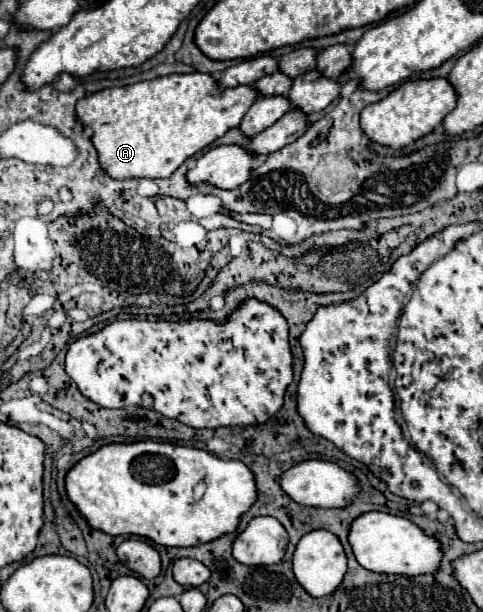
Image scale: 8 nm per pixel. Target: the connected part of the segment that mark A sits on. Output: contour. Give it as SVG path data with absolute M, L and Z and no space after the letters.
M194 71L96 91L78 101L76 113L84 127L92 129L100 165L110 177L158 179L170 177L188 157L212 145L232 127L238 127L256 99L258 93L252 85L220 89L210 73Z

